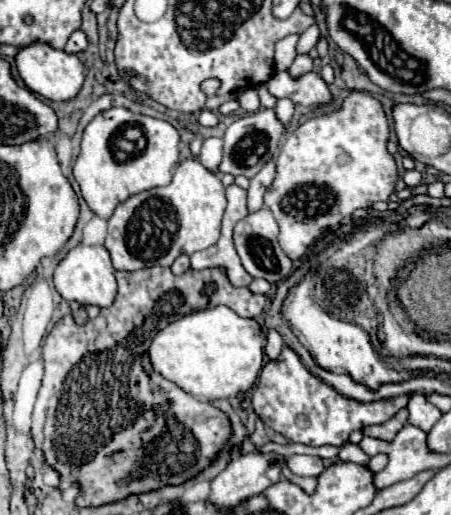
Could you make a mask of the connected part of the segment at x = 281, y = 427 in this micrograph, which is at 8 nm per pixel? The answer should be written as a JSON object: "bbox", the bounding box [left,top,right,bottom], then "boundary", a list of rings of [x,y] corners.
{"bbox":[252,348,408,446],"boundary":[[[290,348],[282,350],[276,364],[266,364],[262,368],[256,388],[252,392],[252,408],[258,414],[258,418],[290,442],[300,442],[306,446],[342,446],[346,444],[350,432],[390,420],[400,408],[406,406],[406,402],[408,396],[396,396],[368,404],[350,400],[338,394],[328,384],[324,384],[320,378],[312,376],[302,366],[296,352]]]}

